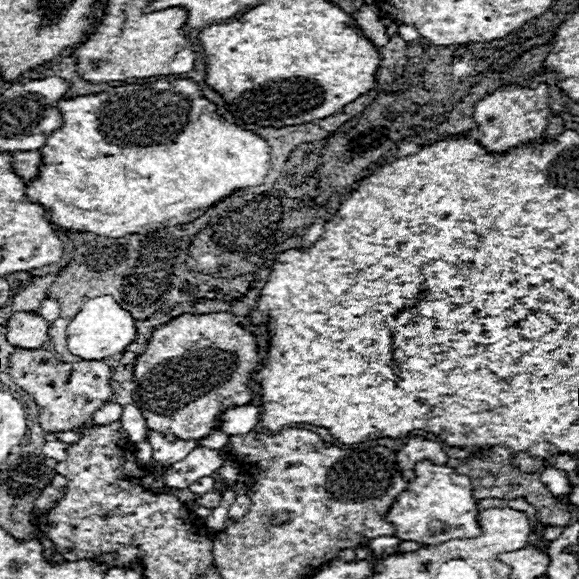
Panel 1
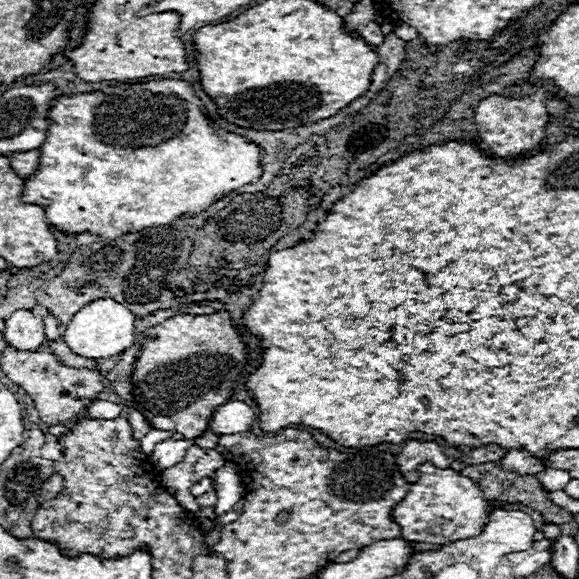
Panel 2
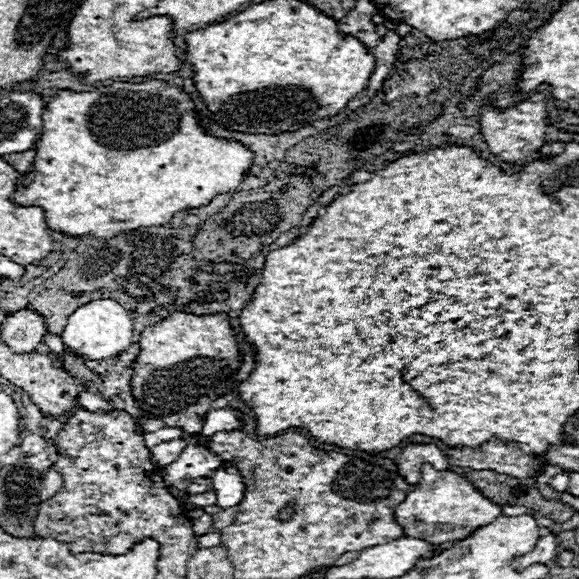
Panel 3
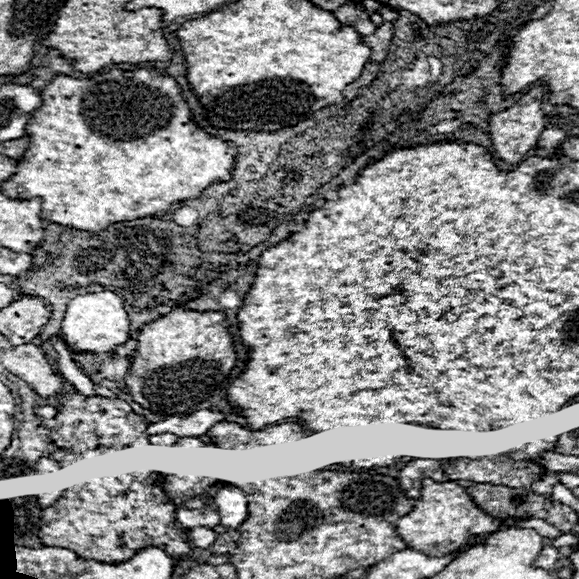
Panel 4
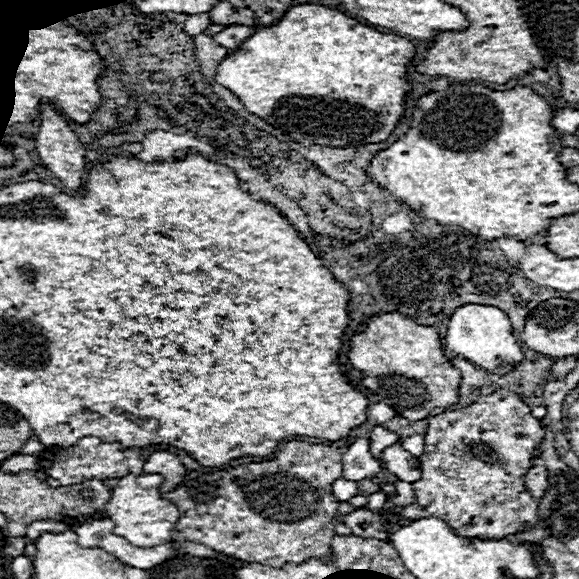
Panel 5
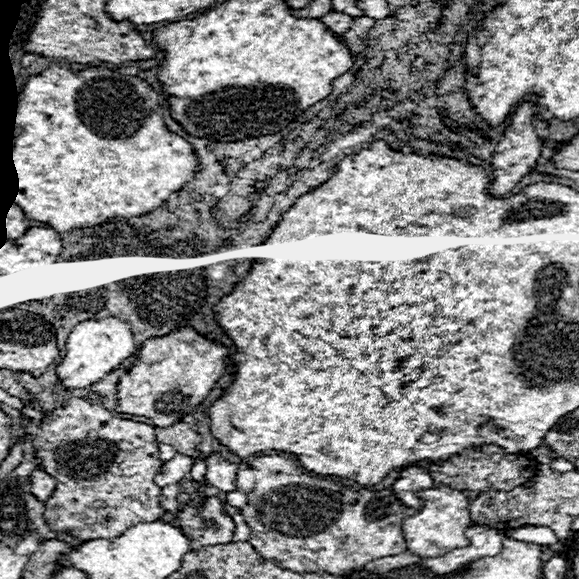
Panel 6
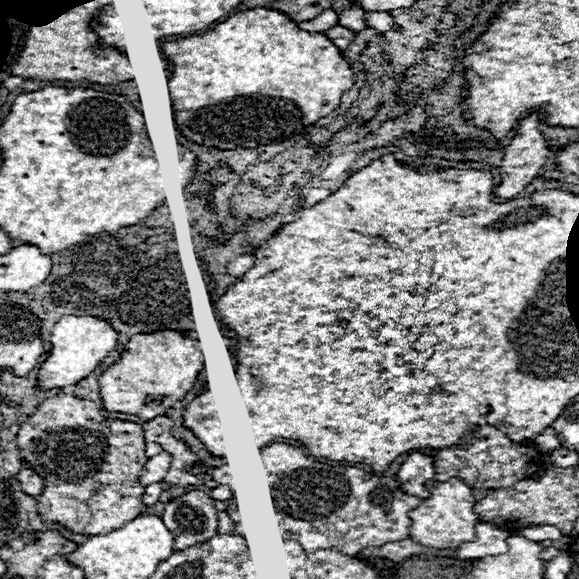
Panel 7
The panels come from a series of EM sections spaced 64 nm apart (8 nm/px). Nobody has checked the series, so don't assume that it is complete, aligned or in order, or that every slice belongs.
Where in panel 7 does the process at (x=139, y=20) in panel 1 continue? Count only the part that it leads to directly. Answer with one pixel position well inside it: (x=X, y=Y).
(x=61, y=47)

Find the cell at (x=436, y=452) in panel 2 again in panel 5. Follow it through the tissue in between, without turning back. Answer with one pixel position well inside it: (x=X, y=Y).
(x=168, y=465)

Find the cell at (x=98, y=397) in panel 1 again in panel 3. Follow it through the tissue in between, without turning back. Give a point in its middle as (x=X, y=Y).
(x=56, y=392)

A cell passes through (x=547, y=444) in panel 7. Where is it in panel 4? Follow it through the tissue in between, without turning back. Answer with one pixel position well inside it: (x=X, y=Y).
(x=505, y=503)

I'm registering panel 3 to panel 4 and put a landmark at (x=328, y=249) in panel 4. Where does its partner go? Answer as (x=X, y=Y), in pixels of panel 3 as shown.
(x=328, y=252)

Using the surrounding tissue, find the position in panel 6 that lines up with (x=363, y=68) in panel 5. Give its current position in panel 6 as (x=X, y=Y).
(x=213, y=53)

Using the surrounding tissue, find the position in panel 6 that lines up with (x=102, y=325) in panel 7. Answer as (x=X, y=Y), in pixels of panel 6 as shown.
(x=115, y=332)

